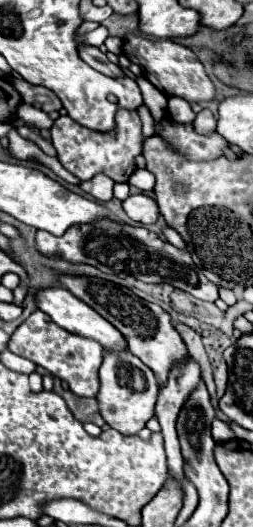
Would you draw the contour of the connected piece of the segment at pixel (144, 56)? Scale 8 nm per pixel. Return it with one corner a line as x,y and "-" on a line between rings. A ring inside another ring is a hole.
127,35
123,39
125,55
137,63
143,71
143,77
149,79
161,93
169,97
181,97
189,103
203,103
211,101
215,95
215,85
205,73
205,67
197,59
197,55
171,39
149,39
143,35

